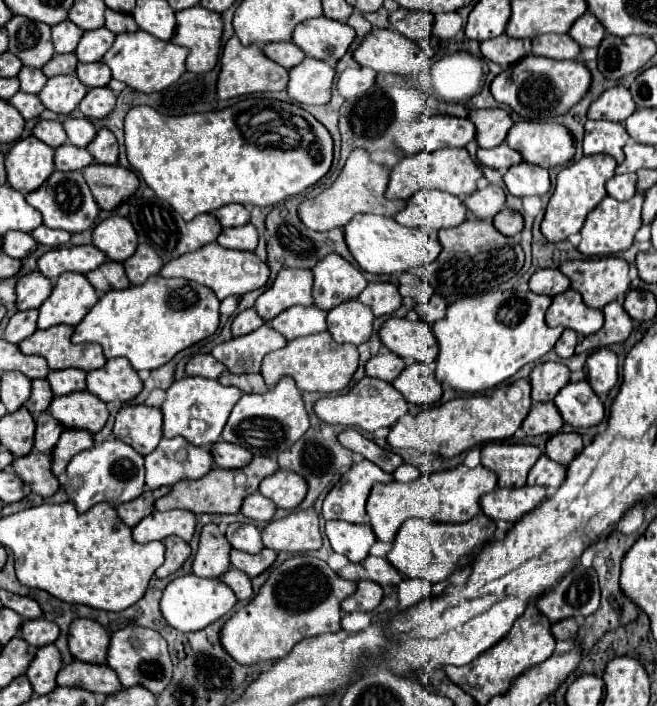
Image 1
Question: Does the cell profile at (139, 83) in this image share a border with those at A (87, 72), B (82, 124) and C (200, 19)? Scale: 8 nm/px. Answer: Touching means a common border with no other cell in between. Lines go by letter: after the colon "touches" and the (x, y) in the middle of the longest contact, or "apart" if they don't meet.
A: touches (108, 67)
B: apart
C: touches (185, 48)

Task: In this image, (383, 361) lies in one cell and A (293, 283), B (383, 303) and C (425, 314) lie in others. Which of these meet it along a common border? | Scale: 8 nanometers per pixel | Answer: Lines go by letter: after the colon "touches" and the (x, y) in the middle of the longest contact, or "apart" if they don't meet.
A: apart
B: apart
C: apart

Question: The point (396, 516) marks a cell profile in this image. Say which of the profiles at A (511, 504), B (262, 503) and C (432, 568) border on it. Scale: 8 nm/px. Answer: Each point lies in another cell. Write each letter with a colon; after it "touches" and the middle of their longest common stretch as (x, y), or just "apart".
A: touches (482, 495)
B: apart
C: touches (433, 521)

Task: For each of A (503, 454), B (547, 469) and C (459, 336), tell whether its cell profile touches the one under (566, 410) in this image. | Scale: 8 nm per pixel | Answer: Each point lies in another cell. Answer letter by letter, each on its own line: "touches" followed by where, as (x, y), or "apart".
A: apart
B: apart
C: apart

